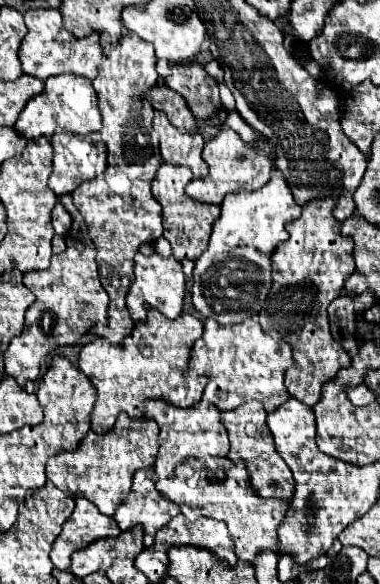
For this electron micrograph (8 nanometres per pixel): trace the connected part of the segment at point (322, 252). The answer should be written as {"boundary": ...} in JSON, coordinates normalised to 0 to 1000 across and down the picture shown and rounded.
{"boundary":[[[897,303],[876,320],[876,330],[850,344],[813,344],[797,351],[787,375],[755,382],[761,409],[724,426],[718,437],[718,491],[703,509],[703,522],[682,536],[692,567],[724,580],[745,580],[771,594],[776,625],[750,635],[750,663],[761,676],[792,690],[824,697],[839,687],[845,659],[876,649],[892,632],[924,625],[918,604],[866,570],[861,526],[892,509],[903,481],[929,467],[934,450],[924,443],[929,413],[897,402],[897,378],[876,372],[882,341],[897,327]]]}

